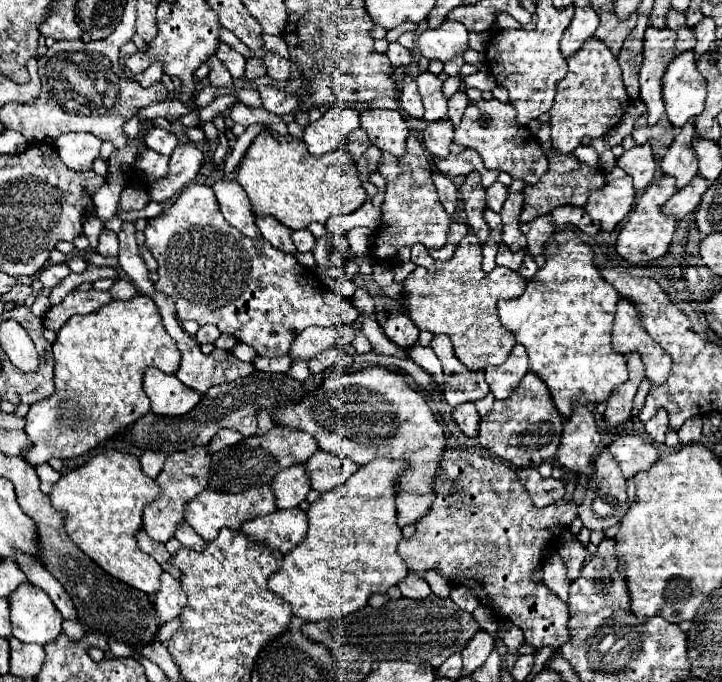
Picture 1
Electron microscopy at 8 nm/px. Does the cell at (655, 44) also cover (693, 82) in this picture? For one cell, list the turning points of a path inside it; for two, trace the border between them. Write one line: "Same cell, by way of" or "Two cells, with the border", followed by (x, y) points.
Two cells, with the border (665, 117), (662, 90), (660, 90), (660, 78), (667, 70), (668, 64), (676, 56)

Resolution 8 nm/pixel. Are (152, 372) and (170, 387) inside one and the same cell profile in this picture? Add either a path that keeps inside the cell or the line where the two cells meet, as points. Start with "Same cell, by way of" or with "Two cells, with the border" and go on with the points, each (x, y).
Same cell, by way of (158, 383)

